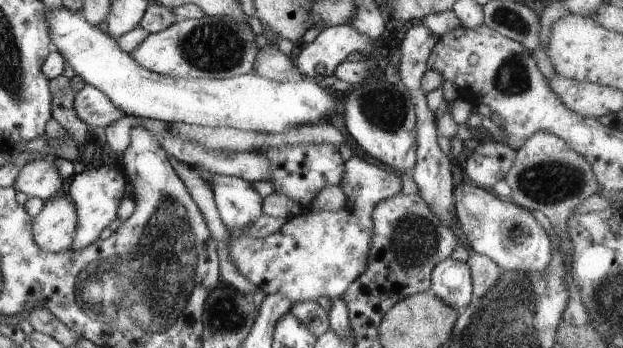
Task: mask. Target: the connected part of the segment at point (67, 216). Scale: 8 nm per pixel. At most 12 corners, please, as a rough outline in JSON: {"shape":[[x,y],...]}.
{"shape":[[59,195],[33,218],[33,239],[65,252],[75,239],[75,206]]}

